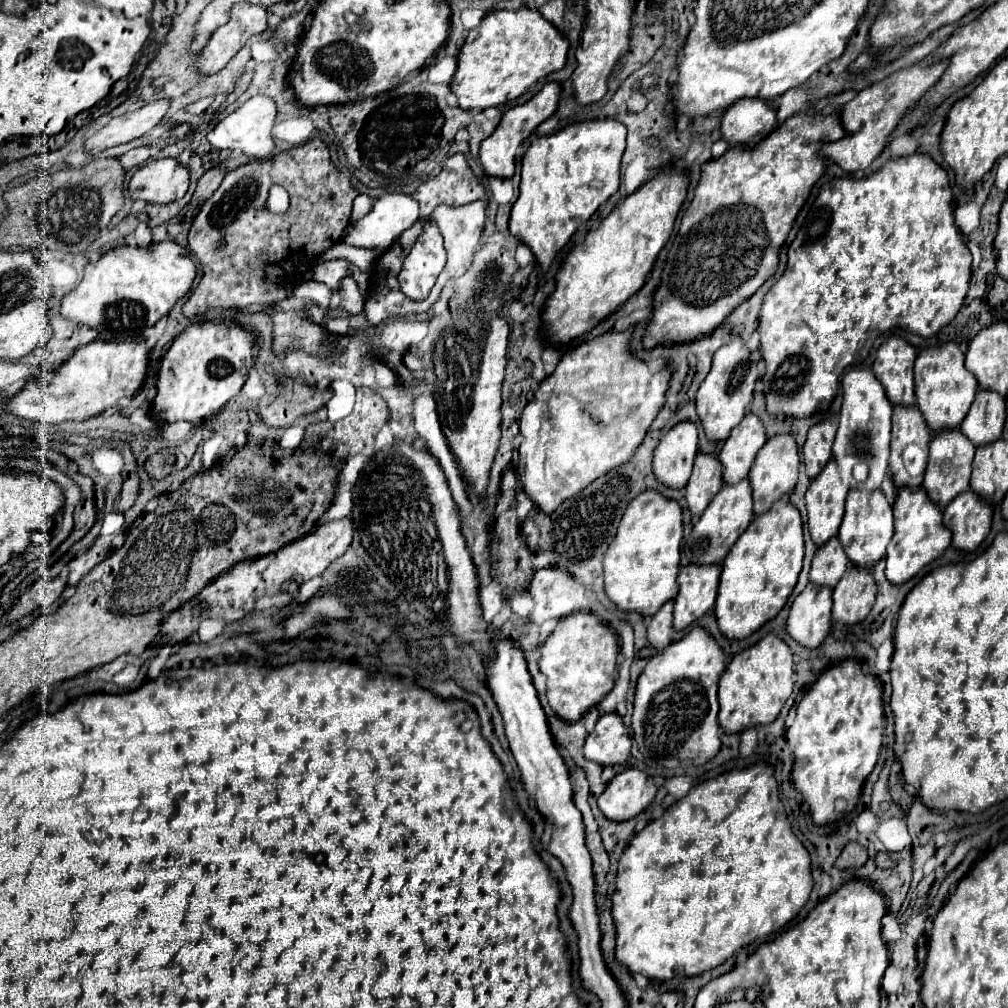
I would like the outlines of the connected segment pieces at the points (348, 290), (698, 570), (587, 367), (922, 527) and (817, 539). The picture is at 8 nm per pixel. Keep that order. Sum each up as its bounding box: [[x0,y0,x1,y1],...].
[[339,280,363,314],[673,564,721,632],[517,330,671,514],[885,488,951,586],[805,460,849,548]]

